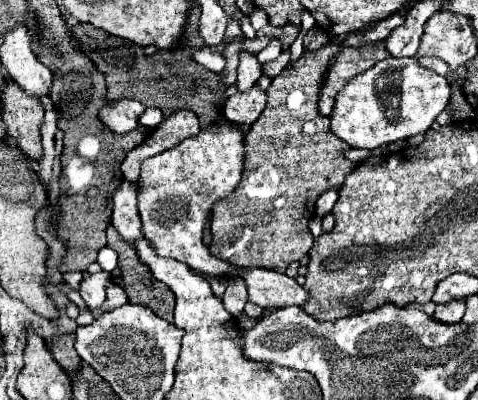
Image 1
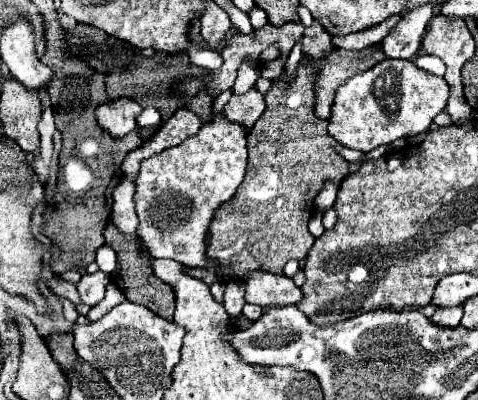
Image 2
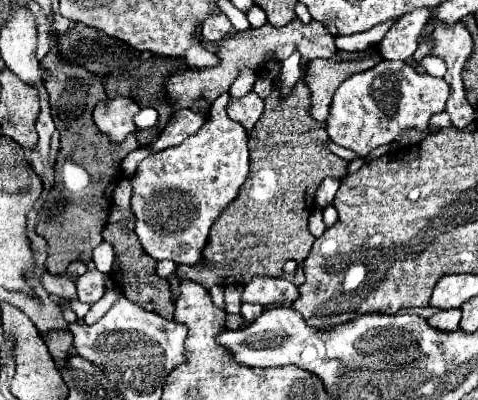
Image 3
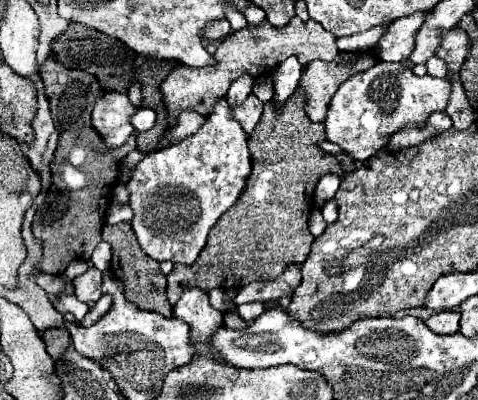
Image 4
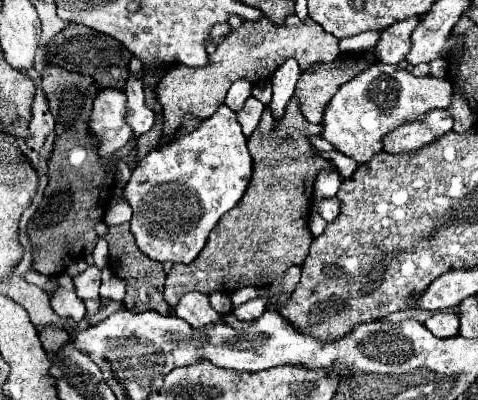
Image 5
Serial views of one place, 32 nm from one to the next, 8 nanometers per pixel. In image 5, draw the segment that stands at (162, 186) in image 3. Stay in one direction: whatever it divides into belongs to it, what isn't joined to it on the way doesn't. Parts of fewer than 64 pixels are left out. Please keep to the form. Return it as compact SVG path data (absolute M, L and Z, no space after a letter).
M224 104L218 112L200 122L196 130L184 134L162 148L152 150L132 172L128 184L124 186L126 200L132 206L130 230L136 238L138 248L158 262L182 262L190 264L204 248L209 233L218 224L222 214L232 210L244 196L252 176L252 156L246 146L246 136L240 130L236 114Z

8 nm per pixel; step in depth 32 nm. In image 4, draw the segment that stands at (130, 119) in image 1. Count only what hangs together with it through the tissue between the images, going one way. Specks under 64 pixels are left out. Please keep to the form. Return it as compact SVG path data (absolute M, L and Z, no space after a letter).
M104 92L92 110L92 126L100 132L106 142L106 150L122 146L132 134L134 128L130 124L130 116L134 114L132 104L126 94L120 92Z

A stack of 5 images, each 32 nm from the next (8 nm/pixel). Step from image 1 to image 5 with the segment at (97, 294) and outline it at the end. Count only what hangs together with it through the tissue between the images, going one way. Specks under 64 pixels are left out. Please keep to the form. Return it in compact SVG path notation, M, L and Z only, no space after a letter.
M88 266L82 274L74 276L74 286L80 296L80 300L98 300L98 288L100 288L100 270L96 266Z

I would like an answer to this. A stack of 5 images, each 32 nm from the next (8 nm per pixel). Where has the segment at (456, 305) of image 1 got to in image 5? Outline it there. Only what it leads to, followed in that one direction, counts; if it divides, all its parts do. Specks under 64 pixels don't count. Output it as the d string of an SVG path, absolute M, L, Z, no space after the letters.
M436 312L424 322L424 326L438 338L456 336L458 334L458 316L450 314L450 312Z

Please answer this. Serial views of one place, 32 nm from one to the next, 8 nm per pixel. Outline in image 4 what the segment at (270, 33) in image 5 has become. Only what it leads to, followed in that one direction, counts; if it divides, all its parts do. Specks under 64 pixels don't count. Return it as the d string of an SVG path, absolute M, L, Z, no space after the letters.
M292 18L286 26L276 28L272 26L268 20L264 20L258 26L244 26L242 30L236 30L232 34L228 34L218 50L212 54L212 58L216 60L216 64L206 66L206 68L190 68L190 66L176 66L162 82L160 86L160 94L162 94L162 102L166 106L168 112L168 128L172 124L176 124L176 116L180 116L182 110L194 110L202 116L210 116L214 104L226 96L230 84L240 78L240 74L250 74L254 80L258 78L266 78L270 76L272 68L276 68L278 64L282 64L286 58L296 56L300 60L300 64L306 68L312 60L334 60L334 56L340 50L336 48L336 38L326 32L320 24L316 24L314 20L302 22L300 18Z

